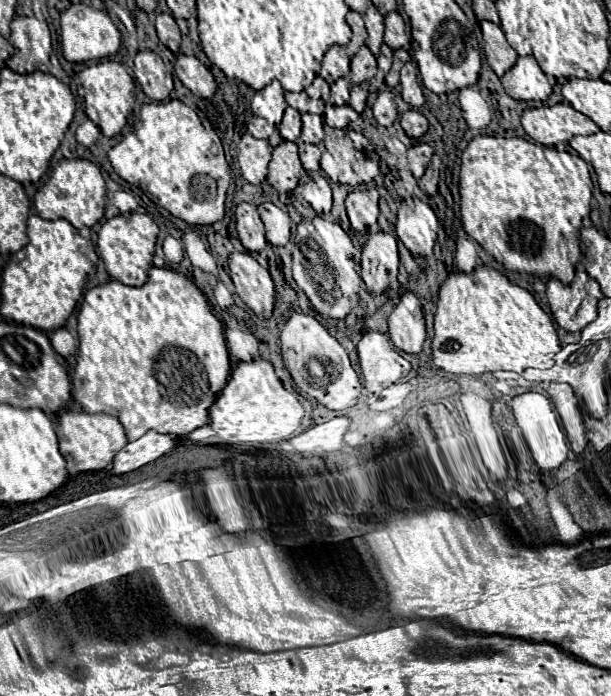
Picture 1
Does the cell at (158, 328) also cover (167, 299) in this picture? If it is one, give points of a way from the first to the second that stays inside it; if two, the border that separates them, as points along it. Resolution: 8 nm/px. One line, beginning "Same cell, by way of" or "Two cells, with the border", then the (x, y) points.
Same cell, by way of (162, 312)

